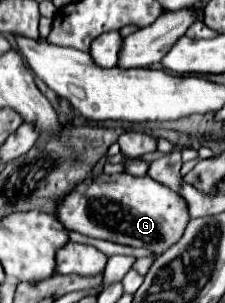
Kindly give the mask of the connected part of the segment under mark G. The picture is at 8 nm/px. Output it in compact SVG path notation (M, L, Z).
M100 174L80 182L70 194L62 196L58 202L56 218L68 228L80 234L110 240L116 244L126 244L134 248L148 248L156 254L168 250L184 234L188 216L186 200L172 192L170 188L154 182L148 176L136 178L130 174Z

